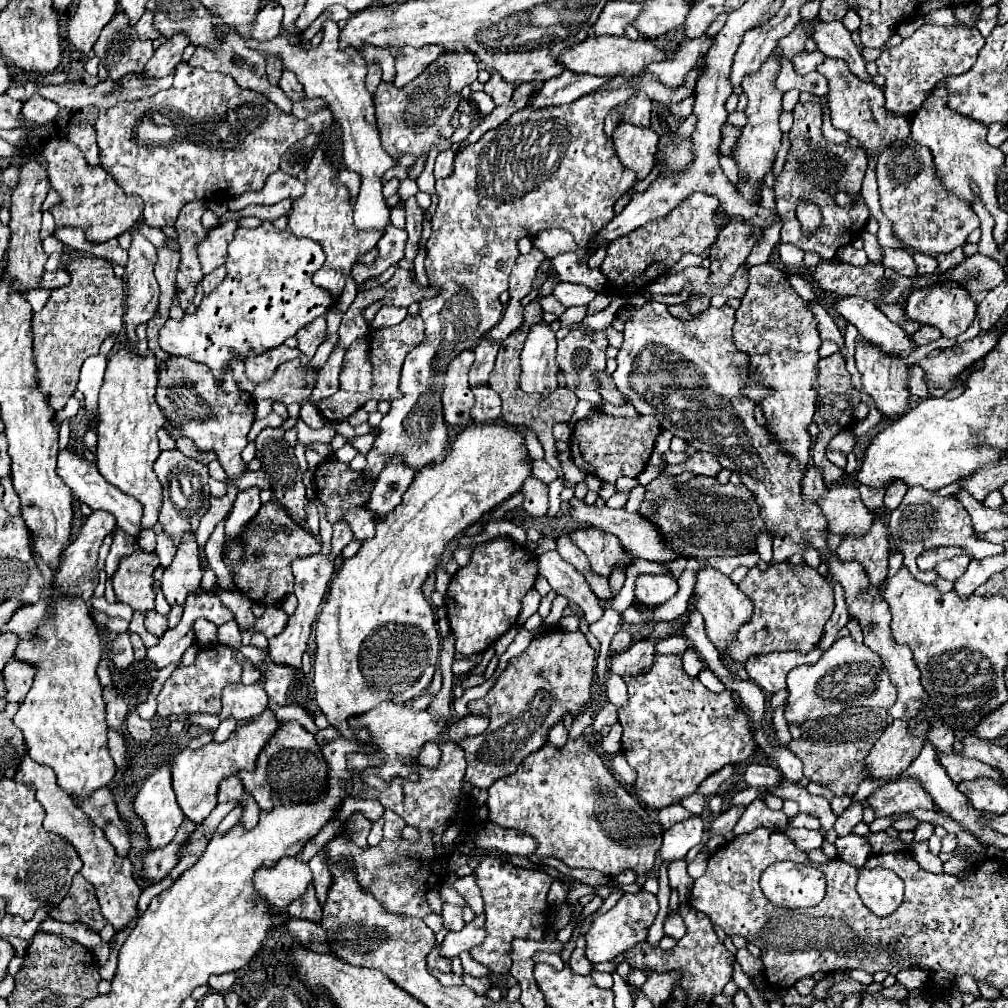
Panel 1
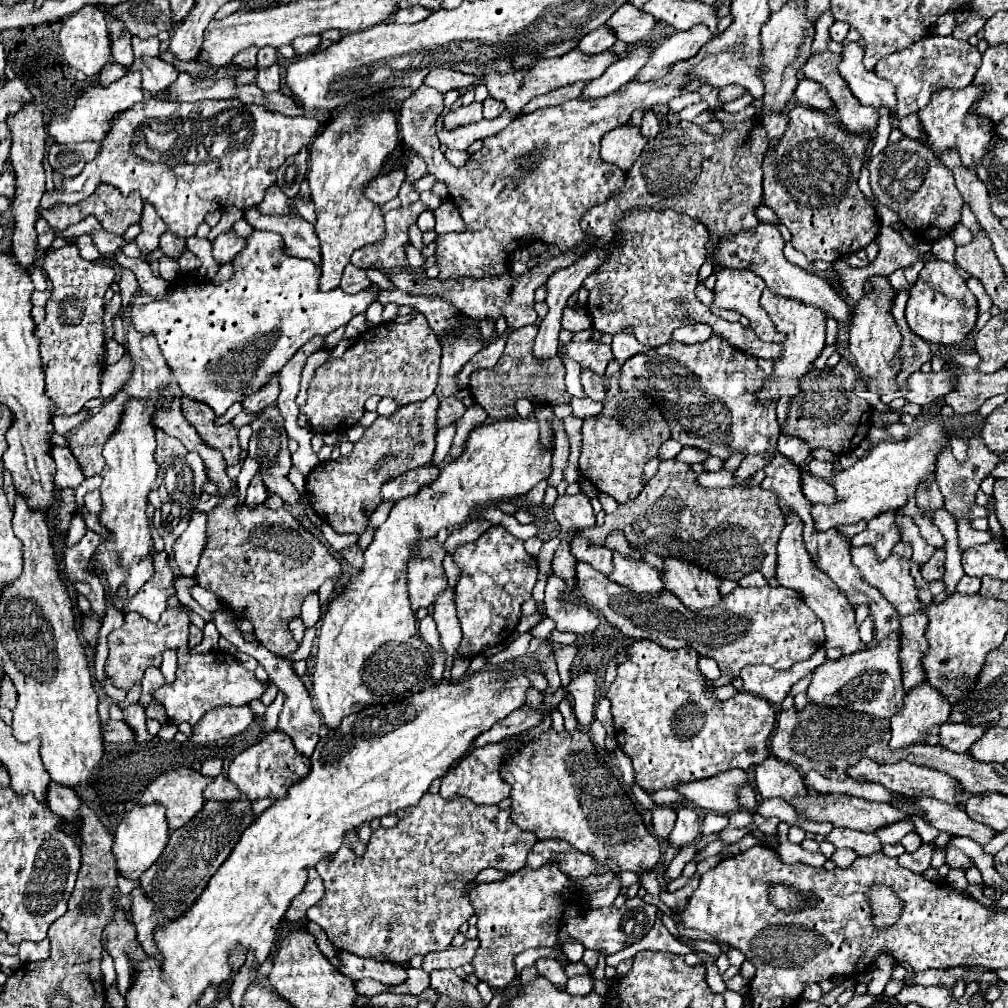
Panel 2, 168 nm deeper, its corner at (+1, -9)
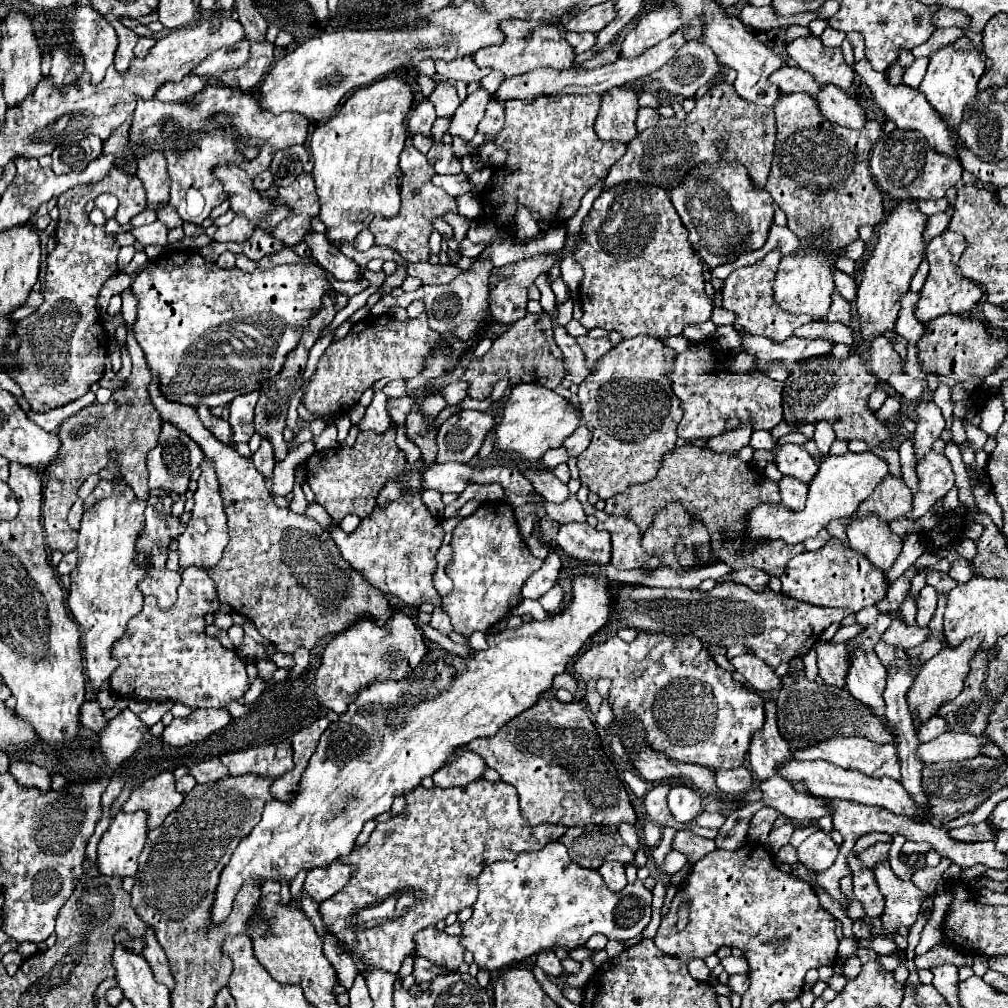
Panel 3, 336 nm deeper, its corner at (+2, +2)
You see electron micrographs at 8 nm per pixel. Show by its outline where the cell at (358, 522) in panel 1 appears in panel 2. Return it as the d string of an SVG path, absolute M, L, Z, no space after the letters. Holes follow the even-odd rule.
M382 502L382 504L370 514L368 528L378 528L380 524L384 524L386 518L388 518L388 514L390 514L390 508L392 508L392 506L394 506L394 504L386 504L386 502Z

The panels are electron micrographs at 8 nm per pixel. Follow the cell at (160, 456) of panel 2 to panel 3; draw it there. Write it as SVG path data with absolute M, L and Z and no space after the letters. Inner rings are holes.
M127 325L127 351L133 363L131 375L127 379L127 387L113 393L109 403L93 403L73 417L65 419L57 435L61 439L59 453L53 457L53 461L47 467L47 481L45 481L45 501L43 501L43 529L45 529L45 543L49 549L57 549L61 553L69 553L77 549L77 531L69 527L67 515L69 509L73 507L77 499L77 491L83 485L83 481L99 473L101 469L107 467L109 459L115 459L117 465L121 467L121 473L125 475L127 485L135 491L135 495L141 501L147 501L151 491L147 487L147 467L145 467L145 455L149 449L157 445L157 437L161 431L161 415L151 403L149 397L149 383L151 383L151 373L149 367L145 365L145 357L141 353L141 347L137 345L131 327Z

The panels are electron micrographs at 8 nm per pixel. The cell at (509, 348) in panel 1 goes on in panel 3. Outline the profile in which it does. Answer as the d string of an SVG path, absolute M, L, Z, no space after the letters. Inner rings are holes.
M537 313L537 315L525 315L523 319L519 319L517 323L513 323L509 327L509 331L505 331L499 339L493 341L491 349L485 353L485 357L481 361L477 359L471 359L465 373L461 375L461 381L467 381L469 383L469 389L467 389L467 395L471 399L487 399L493 391L493 385L499 381L499 379L525 379L527 375L531 377L549 377L549 375L565 375L565 367L563 367L563 357L561 357L561 351L557 349L555 341L553 341L553 325L551 325L551 319L549 319L549 313Z

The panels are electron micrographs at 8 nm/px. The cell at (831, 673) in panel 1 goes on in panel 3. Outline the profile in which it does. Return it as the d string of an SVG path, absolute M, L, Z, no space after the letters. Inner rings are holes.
M895 619L891 623L891 627L887 629L887 633L883 635L883 641L897 645L897 647L917 647L917 645L925 643L929 639L929 635L931 635L929 627L921 629L917 625L907 625L907 623Z

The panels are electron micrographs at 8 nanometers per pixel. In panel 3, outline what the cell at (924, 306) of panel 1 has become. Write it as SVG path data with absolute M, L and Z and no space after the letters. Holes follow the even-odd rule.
M945 231L941 235L937 235L927 245L925 259L929 261L929 275L927 275L927 281L925 281L925 287L921 291L917 311L915 311L915 315L921 323L927 323L927 321L931 321L939 315L945 315L945 313L957 313L957 315L963 311L969 313L983 297L981 287L975 285L971 279L963 277L959 267L957 267L957 261L965 249L967 249L965 237L961 233L953 233L953 231Z

